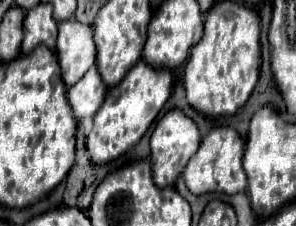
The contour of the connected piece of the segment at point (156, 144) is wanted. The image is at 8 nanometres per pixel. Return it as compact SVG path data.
M181 110L167 112L155 126L151 134L151 172L157 188L169 188L175 184L177 176L185 170L185 164L193 158L201 142L201 134L191 118L187 118Z

